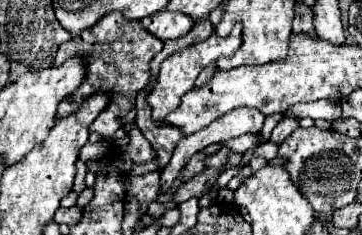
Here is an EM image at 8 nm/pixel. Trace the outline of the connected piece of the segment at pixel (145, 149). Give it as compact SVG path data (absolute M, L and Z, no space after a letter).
M133 123L133 125L131 125L131 129L129 129L127 155L131 157L131 161L133 161L133 163L145 163L145 161L149 161L149 159L157 157L157 155L155 155L155 151L153 151L153 147L151 147L151 143L143 137L141 129L139 129L135 123Z

